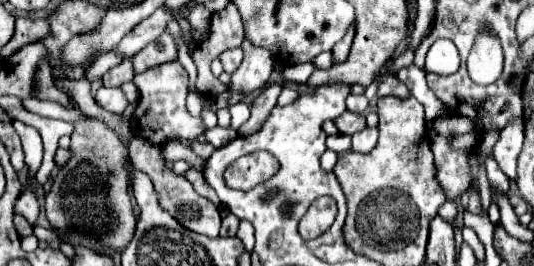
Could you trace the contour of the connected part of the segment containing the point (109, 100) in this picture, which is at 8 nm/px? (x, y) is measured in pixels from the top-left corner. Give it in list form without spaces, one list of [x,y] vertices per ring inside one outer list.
[[[99,88],[95,92],[95,102],[107,110],[107,112],[115,112],[115,114],[121,114],[127,106],[127,100],[123,96],[123,92],[119,88]]]

